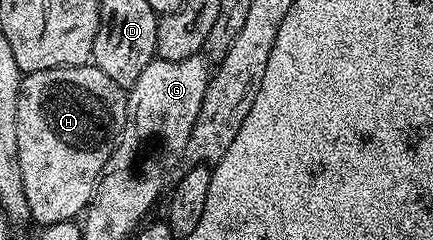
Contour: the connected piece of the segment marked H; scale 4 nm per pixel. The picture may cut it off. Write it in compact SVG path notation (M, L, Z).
M97 66L58 67L22 76L17 101L17 157L21 157L25 201L29 201L31 217L36 224L74 220L86 212L99 177L115 152L126 124L127 91L119 87L113 77L105 77Z

